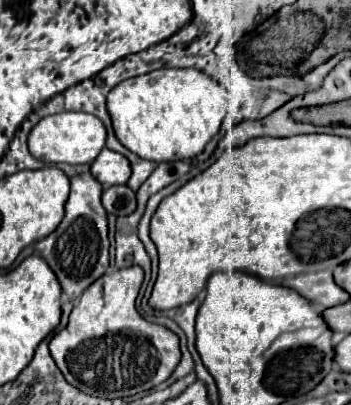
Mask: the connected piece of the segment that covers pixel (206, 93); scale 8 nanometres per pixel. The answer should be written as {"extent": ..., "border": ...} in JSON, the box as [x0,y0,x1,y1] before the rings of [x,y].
{"extent":[107,69,227,161],"border":[[[157,69],[125,79],[107,95],[115,137],[147,161],[181,161],[195,157],[219,133],[227,115],[225,89],[199,69]]]}

